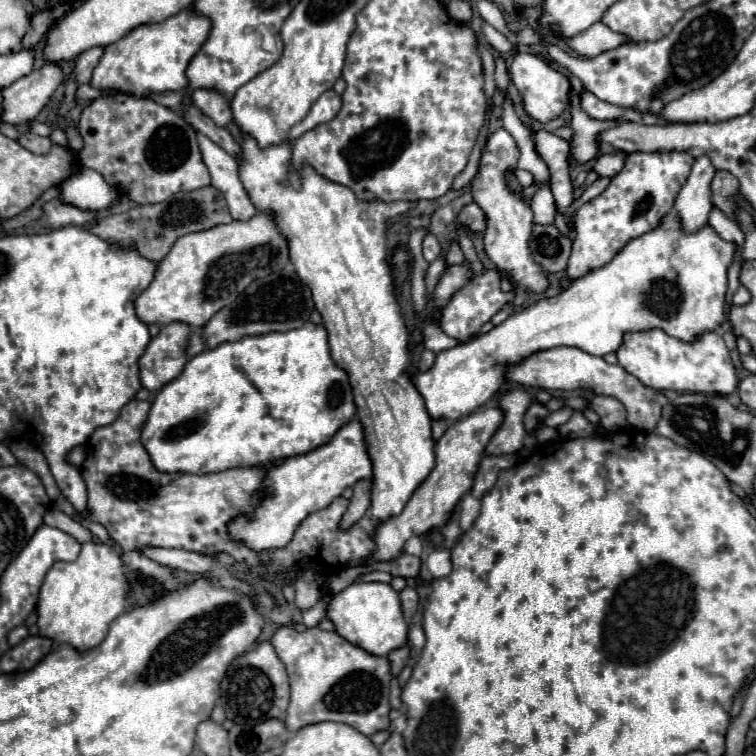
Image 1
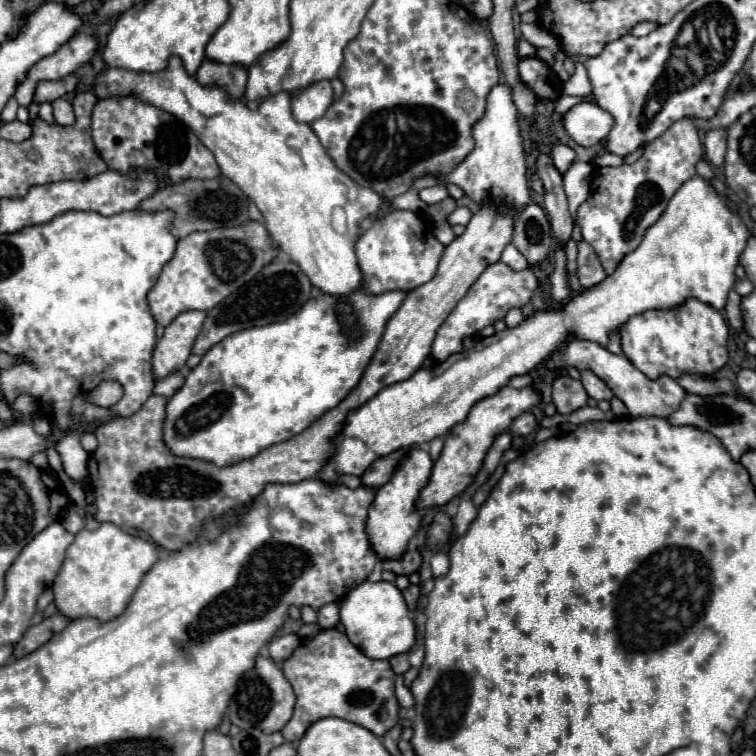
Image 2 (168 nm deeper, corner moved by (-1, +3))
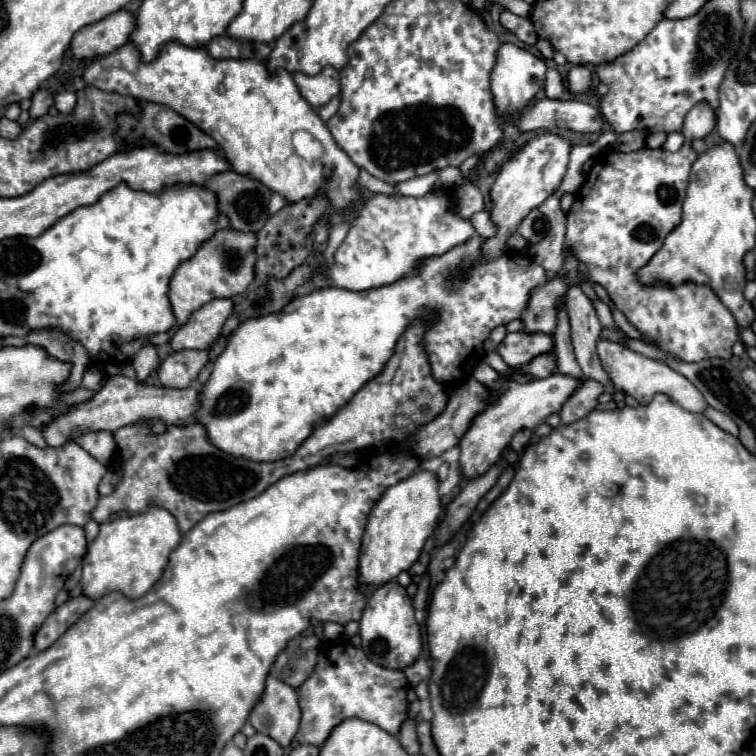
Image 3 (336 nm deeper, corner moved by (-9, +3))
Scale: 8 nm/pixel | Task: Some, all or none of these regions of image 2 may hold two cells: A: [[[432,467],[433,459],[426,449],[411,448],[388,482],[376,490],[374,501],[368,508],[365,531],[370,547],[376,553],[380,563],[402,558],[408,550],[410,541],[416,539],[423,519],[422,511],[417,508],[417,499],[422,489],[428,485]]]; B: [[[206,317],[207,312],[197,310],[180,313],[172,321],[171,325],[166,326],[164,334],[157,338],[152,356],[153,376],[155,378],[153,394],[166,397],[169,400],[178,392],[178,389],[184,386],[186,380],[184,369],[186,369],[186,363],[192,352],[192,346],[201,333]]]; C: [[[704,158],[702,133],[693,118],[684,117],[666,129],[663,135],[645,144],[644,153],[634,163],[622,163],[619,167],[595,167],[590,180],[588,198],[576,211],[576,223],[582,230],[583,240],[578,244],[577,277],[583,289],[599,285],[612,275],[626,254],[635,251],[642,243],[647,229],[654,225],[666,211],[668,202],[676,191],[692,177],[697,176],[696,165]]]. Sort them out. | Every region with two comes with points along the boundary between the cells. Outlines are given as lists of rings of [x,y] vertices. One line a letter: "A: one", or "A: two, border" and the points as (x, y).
A: one
B: two, border (183, 370), (174, 370), (155, 380)
C: two, border (582, 240), (591, 247), (606, 275)

